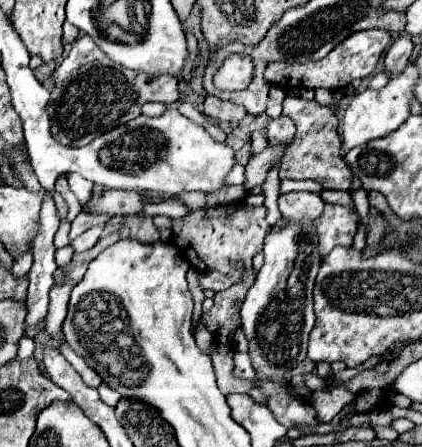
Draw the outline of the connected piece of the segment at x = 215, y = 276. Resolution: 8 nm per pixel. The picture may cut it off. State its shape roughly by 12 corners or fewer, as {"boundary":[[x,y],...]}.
{"boundary":[[216,270],[202,273],[199,283],[203,290],[215,292],[228,289],[236,277]]}

